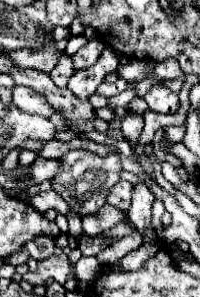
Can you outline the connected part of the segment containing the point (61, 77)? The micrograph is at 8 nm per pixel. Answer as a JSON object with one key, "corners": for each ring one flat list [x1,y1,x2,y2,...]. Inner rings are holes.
{"corners":[[64,55,64,57,56,63,56,67,50,71,50,79,52,79,58,87,66,87,66,83,68,83,68,79,70,79,72,73,74,73,74,63,72,63,72,59,70,59,68,55]]}

